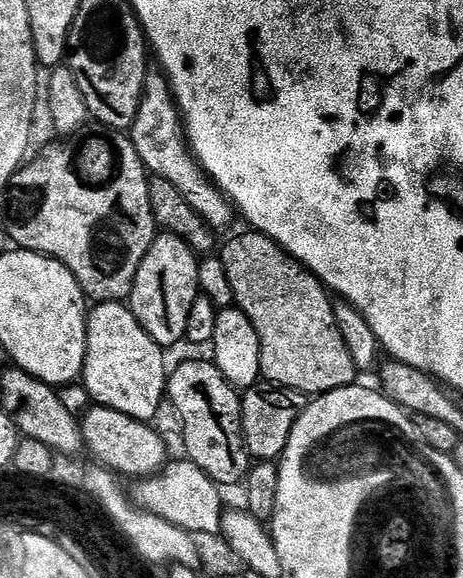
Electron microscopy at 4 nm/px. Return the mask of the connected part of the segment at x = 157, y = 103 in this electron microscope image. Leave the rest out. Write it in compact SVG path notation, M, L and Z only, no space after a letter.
M159 70L148 71L143 83L143 97L137 110L137 118L131 124L129 135L144 168L151 176L160 176L177 186L181 198L197 212L212 230L227 228L231 224L233 205L214 183L206 171L199 167L183 127L183 117L175 104L173 90L167 85L166 75Z

